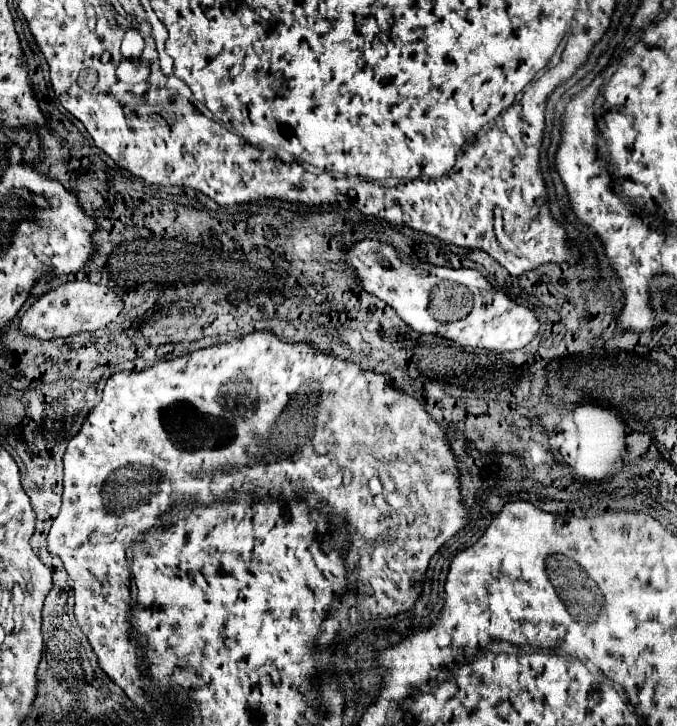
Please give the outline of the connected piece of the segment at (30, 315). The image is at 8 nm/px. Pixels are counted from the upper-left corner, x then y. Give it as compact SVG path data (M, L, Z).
M73 281L63 283L61 287L41 295L21 317L21 333L29 337L37 337L41 341L77 335L81 331L95 331L119 315L123 309L123 301L105 285L95 285L89 281Z

